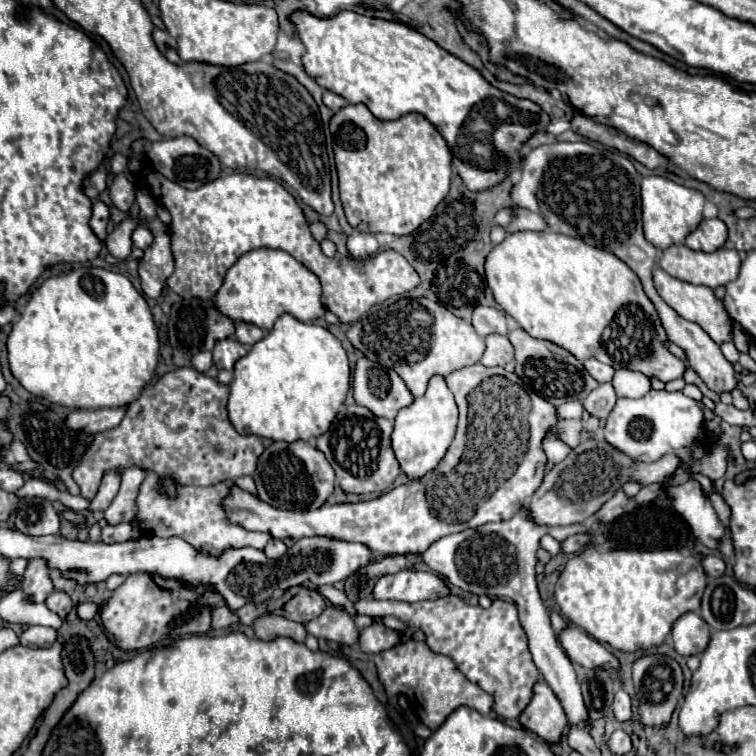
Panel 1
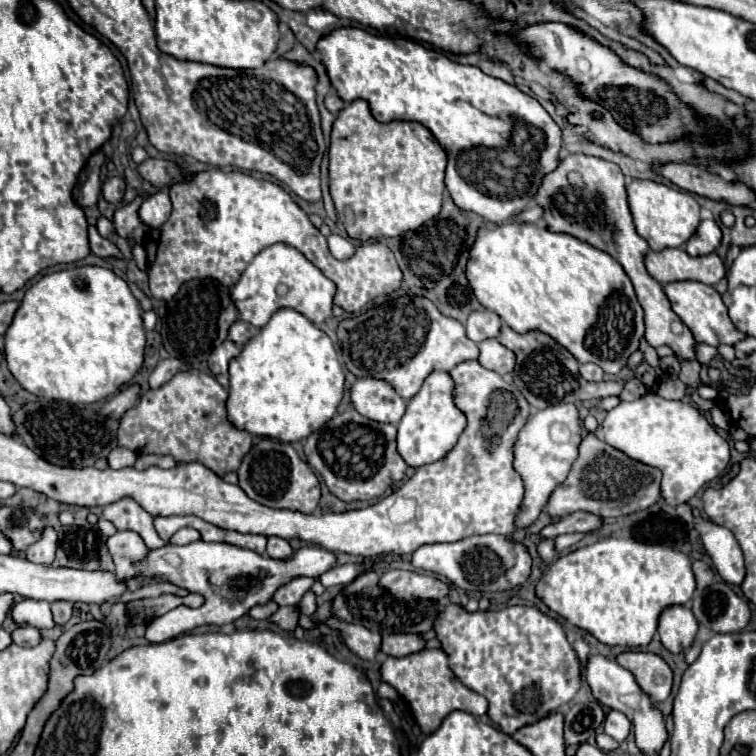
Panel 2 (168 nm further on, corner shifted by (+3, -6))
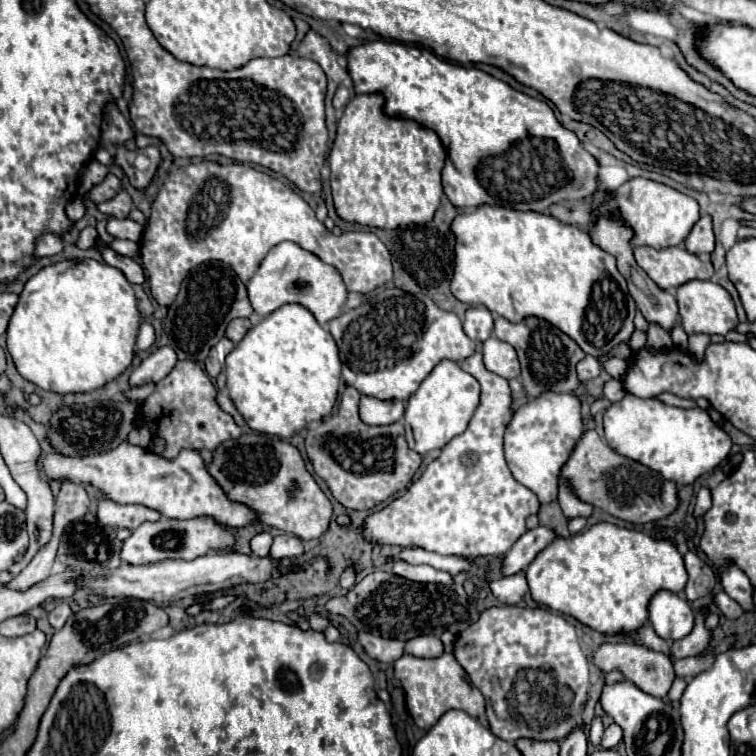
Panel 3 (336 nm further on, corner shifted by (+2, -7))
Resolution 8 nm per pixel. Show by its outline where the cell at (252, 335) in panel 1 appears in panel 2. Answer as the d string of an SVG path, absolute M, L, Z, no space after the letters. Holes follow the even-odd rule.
M236 320L236 322L230 326L228 338L230 338L232 342L236 342L236 346L242 348L242 346L244 346L250 338L254 338L258 332L260 332L260 330L258 330L256 326L252 326L252 324L244 322L244 320Z

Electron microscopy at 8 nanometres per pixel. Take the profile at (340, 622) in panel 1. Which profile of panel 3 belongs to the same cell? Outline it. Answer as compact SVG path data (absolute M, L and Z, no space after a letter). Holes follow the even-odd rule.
M361 633L359 643L369 653L369 657L381 663L393 663L405 653L405 641L399 641L399 639L383 639L377 635Z

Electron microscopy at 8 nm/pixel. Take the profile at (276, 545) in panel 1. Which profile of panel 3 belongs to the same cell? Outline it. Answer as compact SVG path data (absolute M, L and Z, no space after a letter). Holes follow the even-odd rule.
M277 535L273 545L271 545L271 553L275 559L291 559L291 557L299 557L303 555L303 541L295 535Z

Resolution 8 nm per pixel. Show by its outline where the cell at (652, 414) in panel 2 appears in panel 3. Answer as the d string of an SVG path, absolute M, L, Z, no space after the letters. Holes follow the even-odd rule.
M629 393L605 411L603 425L605 439L615 453L639 461L679 487L691 485L703 473L713 471L729 455L733 445L729 435L705 409L671 407L657 399L639 399Z

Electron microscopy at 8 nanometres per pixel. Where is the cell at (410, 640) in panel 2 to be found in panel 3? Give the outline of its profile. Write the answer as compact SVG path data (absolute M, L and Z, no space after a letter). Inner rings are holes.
M421 635L417 639L411 639L405 645L405 651L415 655L415 657L439 657L443 653L443 643L439 637Z

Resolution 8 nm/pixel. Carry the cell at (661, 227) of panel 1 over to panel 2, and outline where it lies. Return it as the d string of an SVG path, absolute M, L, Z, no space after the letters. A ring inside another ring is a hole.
M632 180L626 186L626 192L636 232L648 242L652 250L680 248L696 232L696 226L700 224L700 206L690 192L674 190L654 180Z

